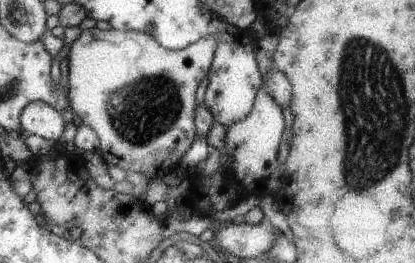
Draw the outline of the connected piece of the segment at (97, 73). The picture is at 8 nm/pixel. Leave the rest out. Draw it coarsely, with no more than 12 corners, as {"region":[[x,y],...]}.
{"region":[[95,27],[68,54],[107,164],[155,179],[195,134],[211,35]]}

